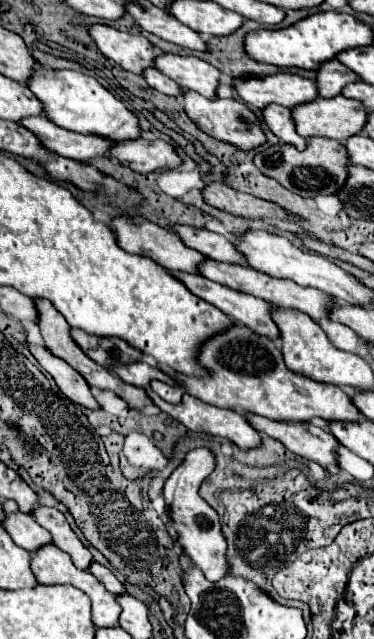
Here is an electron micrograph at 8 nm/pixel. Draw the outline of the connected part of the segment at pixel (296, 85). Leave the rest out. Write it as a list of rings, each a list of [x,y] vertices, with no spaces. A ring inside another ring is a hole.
[[[273,74],[265,78],[235,80],[235,88],[247,104],[253,104],[259,110],[269,104],[295,108],[319,98],[317,84],[297,74]]]

